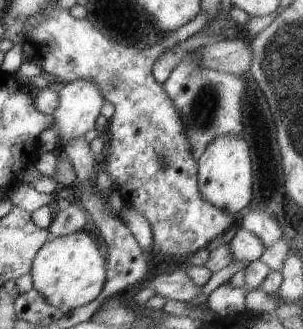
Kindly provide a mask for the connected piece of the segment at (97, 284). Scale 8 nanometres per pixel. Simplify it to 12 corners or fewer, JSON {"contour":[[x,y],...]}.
{"contour":[[82,230],[33,257],[33,289],[66,311],[105,283],[105,258]]}

